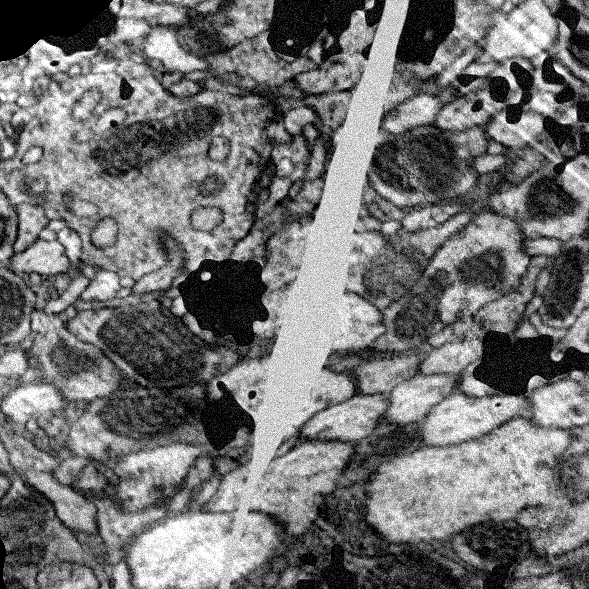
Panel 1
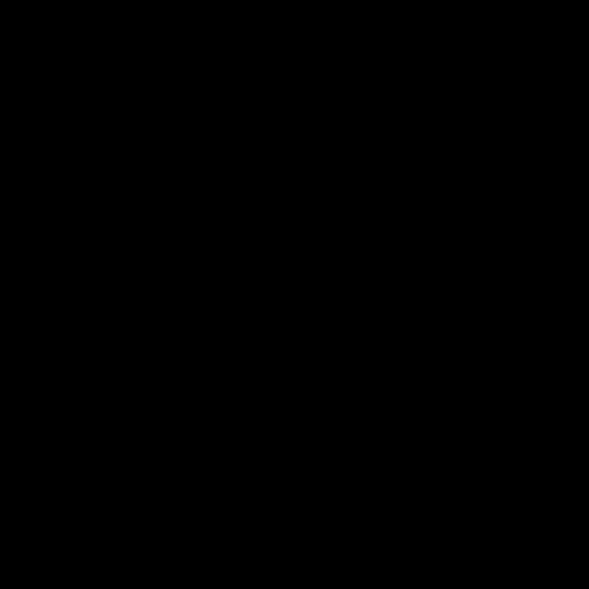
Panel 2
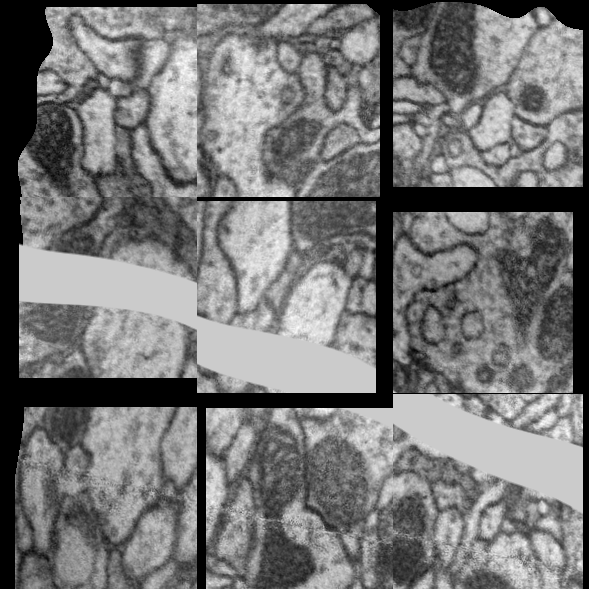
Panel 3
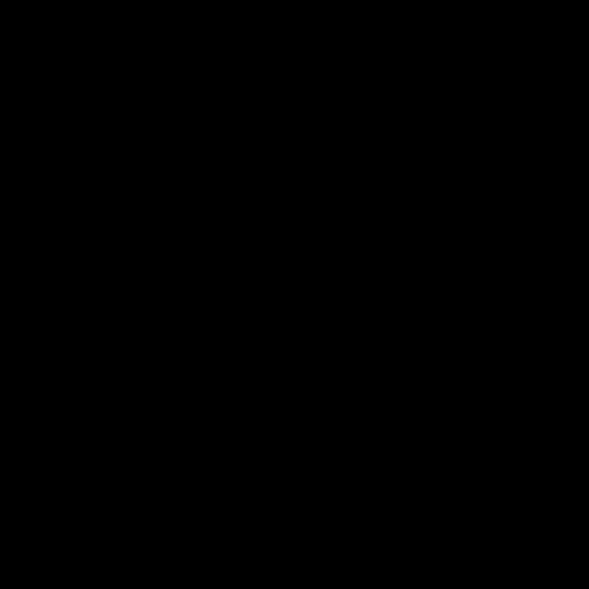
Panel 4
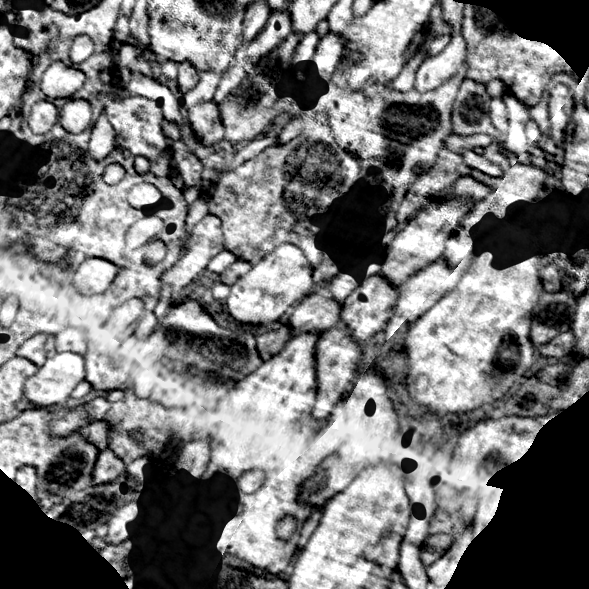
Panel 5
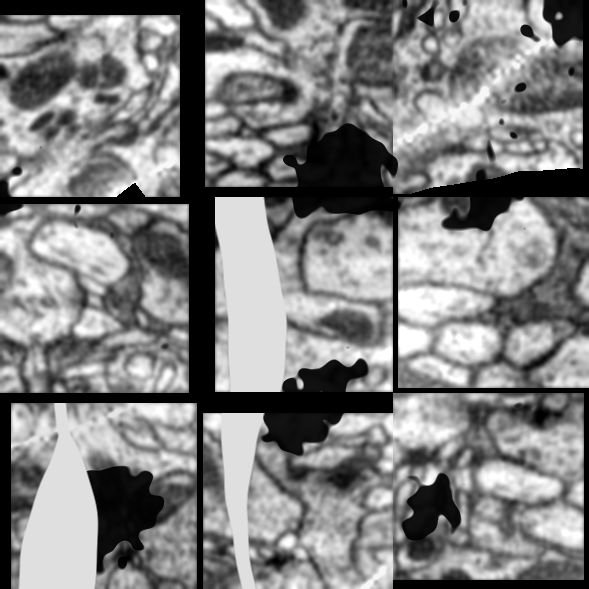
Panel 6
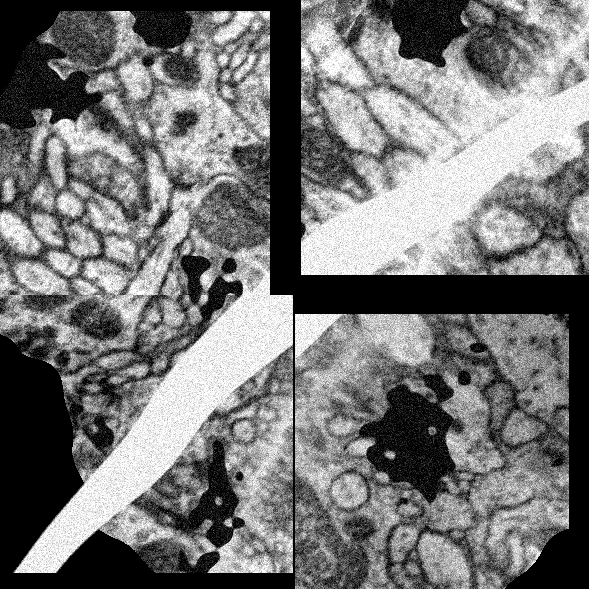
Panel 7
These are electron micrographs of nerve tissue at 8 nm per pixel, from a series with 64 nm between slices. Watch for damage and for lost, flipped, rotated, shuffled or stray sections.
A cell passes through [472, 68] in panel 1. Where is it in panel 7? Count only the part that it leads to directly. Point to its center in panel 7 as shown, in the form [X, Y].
[81, 287]

